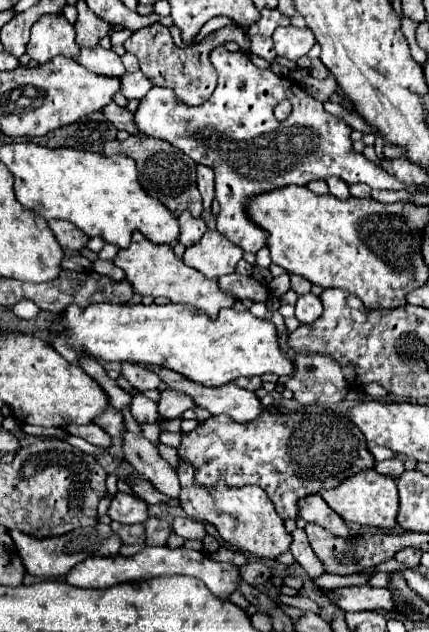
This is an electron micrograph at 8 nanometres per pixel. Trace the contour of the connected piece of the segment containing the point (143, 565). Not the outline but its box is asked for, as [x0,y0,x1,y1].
[66,547,240,599]

